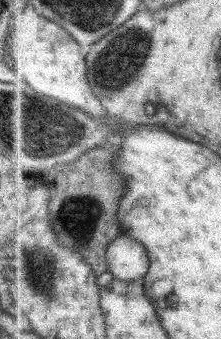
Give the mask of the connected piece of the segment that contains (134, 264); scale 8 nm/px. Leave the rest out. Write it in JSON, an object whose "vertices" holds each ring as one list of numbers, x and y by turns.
{"vertices":[[123,233,109,248,110,272,114,278,136,281,145,278,151,269,150,249,138,239]]}

